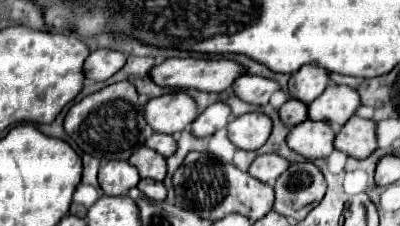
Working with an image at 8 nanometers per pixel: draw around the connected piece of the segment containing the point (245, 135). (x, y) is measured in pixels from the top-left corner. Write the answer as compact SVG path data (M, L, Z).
M260 112L232 118L226 126L228 140L240 150L258 150L272 132L272 120Z

